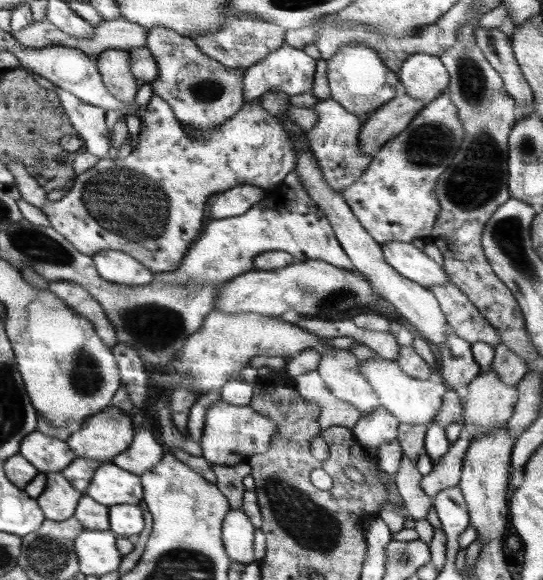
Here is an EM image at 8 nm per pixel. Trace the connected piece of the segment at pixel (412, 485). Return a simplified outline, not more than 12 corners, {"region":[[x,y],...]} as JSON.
{"region":[[402,457],[394,474],[398,493],[411,520],[404,529],[425,520],[434,503],[421,488],[416,462]]}

